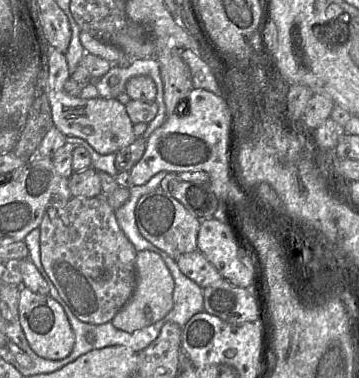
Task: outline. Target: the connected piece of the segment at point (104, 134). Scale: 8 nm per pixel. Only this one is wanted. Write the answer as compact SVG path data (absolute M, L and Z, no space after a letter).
M48 44L47 58L47 96L51 107L54 126L65 136L74 136L84 139L102 155L115 154L134 142L137 138L133 131L134 124L129 118L123 103L115 98L97 97L93 99L82 99L77 96L68 95L63 89L65 82L70 79L65 54Z

